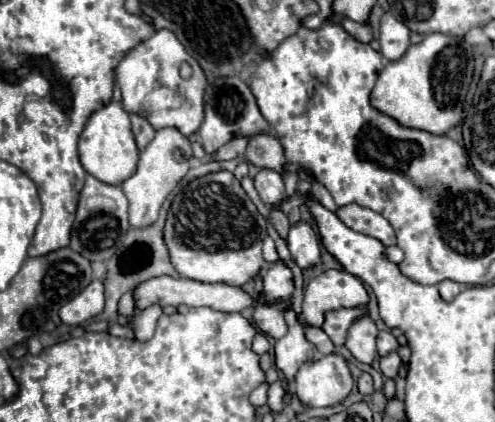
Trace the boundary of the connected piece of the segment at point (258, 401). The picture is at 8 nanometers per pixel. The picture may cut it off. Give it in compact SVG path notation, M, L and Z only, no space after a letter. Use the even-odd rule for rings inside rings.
M267 382L261 384L259 388L255 388L255 390L251 392L251 404L263 406L263 404L267 402L267 390L269 390L269 384L267 384Z

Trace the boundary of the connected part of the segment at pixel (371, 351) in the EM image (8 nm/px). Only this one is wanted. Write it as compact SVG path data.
M363 314L347 330L345 346L351 350L351 354L357 360L361 360L365 364L371 364L373 358L375 358L375 354L377 354L375 338L377 338L377 326L375 326L375 322L367 314Z

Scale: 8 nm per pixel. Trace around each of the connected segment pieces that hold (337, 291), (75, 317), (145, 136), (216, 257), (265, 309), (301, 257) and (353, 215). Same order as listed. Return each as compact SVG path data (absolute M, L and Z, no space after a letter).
M325 270L305 286L301 324L321 326L323 316L337 308L365 308L369 294L363 282L345 270Z
M91 280L91 284L87 288L83 288L83 292L79 292L79 296L75 296L67 304L63 304L63 308L59 310L59 318L63 324L79 326L85 320L97 316L103 310L103 304L105 304L103 282Z
M131 114L131 128L133 128L135 142L137 142L139 150L143 150L153 140L153 136L155 136L155 130L149 126L149 122L143 116Z
M225 170L191 180L173 198L163 234L171 264L175 266L179 276L199 282L243 286L261 272L263 258L265 262L275 262L279 258L275 242L267 236L267 220L249 200L245 190L241 188L241 182Z
M257 304L255 312L253 312L253 320L255 320L257 328L263 334L267 334L267 336L271 336L275 340L279 340L279 338L283 338L287 334L285 318L277 308L271 308L271 306L265 306L265 304Z
M305 222L291 226L287 236L287 246L291 252L291 260L301 268L307 270L321 260L321 246L313 228Z
M349 204L337 210L337 216L341 222L345 222L345 226L349 226L355 232L373 236L377 240L383 242L391 242L395 244L395 232L391 228L391 224L377 212L369 210L369 208L361 208L357 204Z

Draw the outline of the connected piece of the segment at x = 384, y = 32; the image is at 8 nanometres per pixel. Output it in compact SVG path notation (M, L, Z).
M385 12L381 16L379 44L381 54L387 60L399 60L399 56L403 56L403 52L409 48L409 28L399 22L391 12Z

